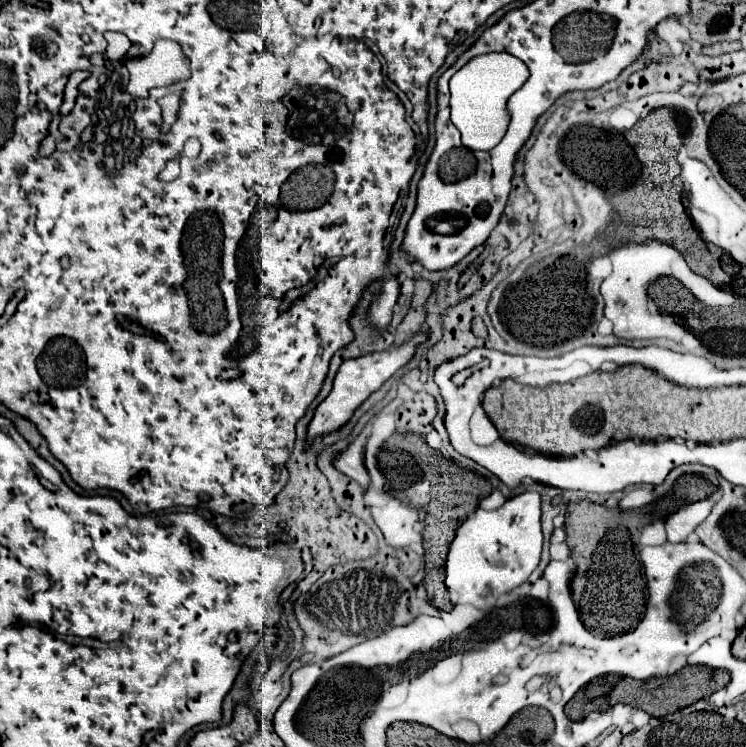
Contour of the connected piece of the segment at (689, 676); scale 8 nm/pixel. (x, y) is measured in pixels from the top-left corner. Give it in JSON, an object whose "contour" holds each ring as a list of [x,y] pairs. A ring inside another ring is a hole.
{"contour":[[[685,666],[683,670],[679,670],[673,676],[667,678],[651,678],[651,680],[635,680],[635,678],[621,678],[619,684],[605,696],[605,700],[609,704],[631,704],[639,710],[645,710],[651,716],[665,716],[671,712],[677,712],[701,698],[711,696],[713,692],[717,692],[719,688],[723,688],[729,682],[729,672],[727,670],[715,670],[709,666]],[[655,686],[655,690],[653,690]]]}

